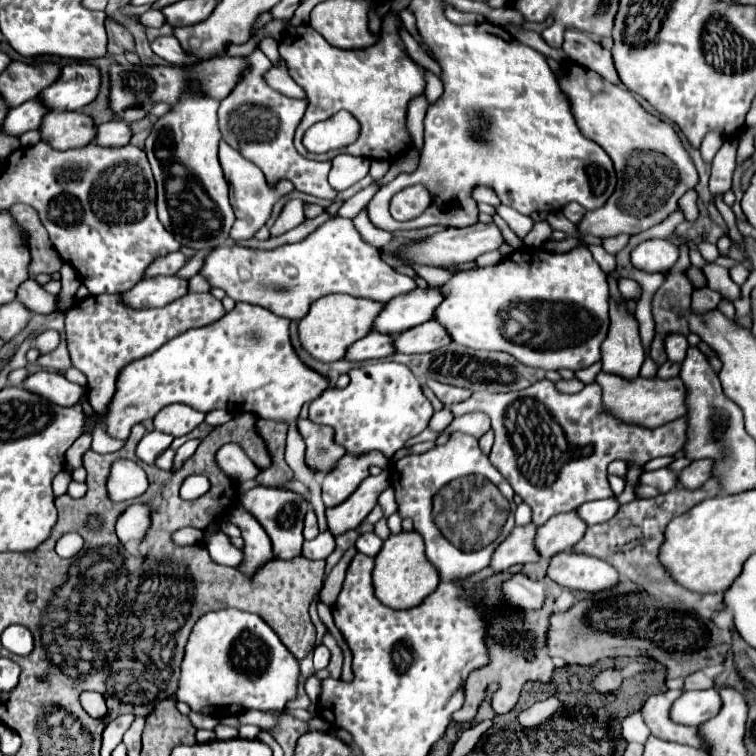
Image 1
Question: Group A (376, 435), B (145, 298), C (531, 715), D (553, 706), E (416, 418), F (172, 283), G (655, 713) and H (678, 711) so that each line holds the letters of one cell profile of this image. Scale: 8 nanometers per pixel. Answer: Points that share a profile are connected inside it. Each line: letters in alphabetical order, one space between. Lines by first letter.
A E
B F
C D
G
H

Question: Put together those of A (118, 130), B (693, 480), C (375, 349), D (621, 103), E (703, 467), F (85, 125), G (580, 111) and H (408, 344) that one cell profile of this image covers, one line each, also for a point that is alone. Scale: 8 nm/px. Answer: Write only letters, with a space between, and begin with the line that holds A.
A
B E
C
D G
F
H

